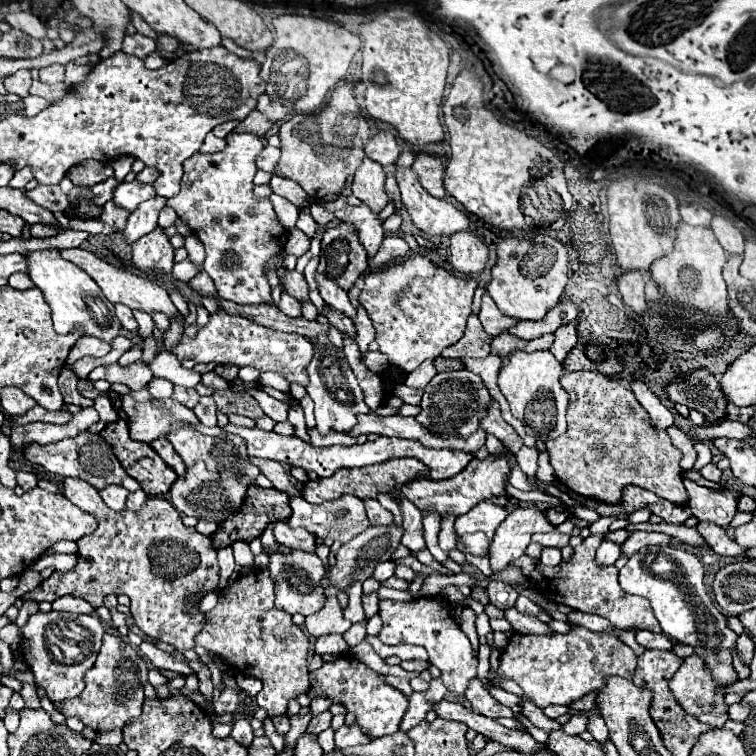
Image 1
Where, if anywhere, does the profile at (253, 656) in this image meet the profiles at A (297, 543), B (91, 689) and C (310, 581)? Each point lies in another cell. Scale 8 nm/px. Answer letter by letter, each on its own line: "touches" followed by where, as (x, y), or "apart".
A: apart
B: apart
C: touches (274, 594)

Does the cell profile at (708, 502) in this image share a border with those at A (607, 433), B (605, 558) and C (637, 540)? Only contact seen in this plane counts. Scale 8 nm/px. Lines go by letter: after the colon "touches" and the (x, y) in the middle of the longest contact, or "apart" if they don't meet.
A: touches (685, 489)
B: apart
C: apart

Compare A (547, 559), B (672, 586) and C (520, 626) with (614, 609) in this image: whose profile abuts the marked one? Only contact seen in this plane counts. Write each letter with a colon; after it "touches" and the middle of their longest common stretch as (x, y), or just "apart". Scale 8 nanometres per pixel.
A: touches (548, 565)
B: touches (642, 598)
C: apart

